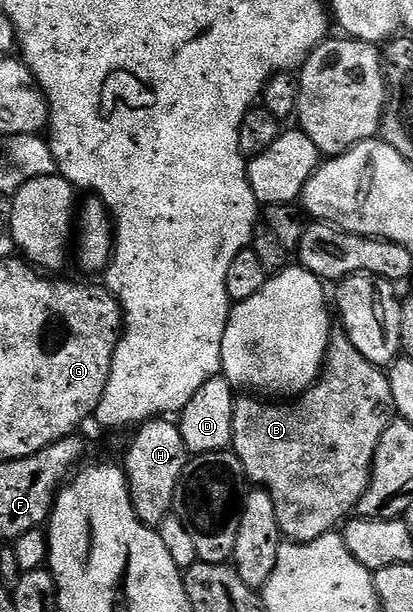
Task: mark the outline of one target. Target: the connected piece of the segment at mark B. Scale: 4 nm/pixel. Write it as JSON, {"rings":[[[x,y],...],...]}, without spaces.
{"rings":[[[337,330],[329,338],[329,354],[325,357],[324,369],[316,384],[312,384],[306,392],[302,392],[296,397],[295,402],[270,402],[265,398],[249,398],[253,400],[238,399],[235,406],[235,418],[233,419],[233,442],[231,451],[243,462],[243,470],[246,477],[254,485],[260,486],[269,492],[275,502],[275,512],[279,518],[282,537],[298,544],[306,544],[315,538],[323,538],[328,532],[334,531],[342,522],[348,521],[357,511],[357,503],[363,498],[367,486],[371,482],[373,473],[373,459],[379,446],[379,438],[383,438],[383,430],[395,419],[393,410],[393,399],[391,398],[391,382],[388,375],[378,365],[367,362],[359,350],[351,342],[351,338],[346,336],[344,331]]]}

